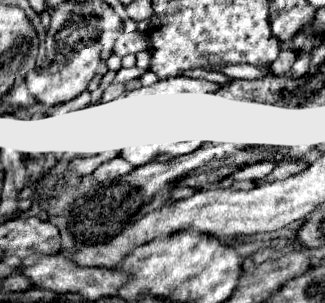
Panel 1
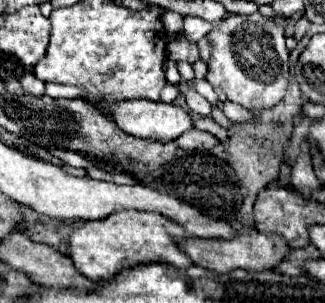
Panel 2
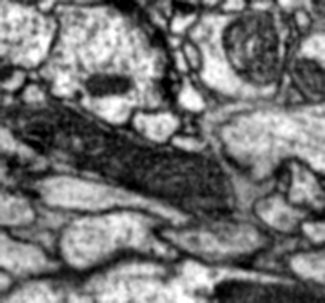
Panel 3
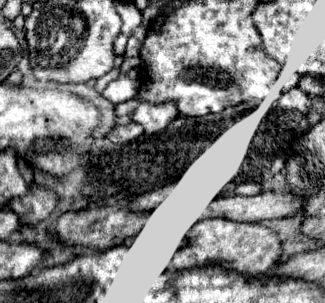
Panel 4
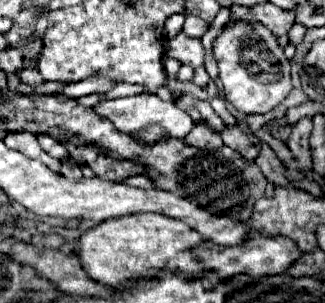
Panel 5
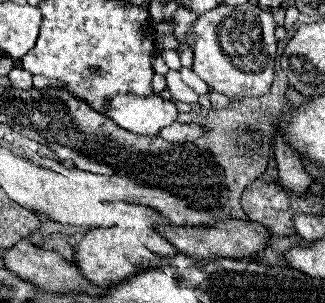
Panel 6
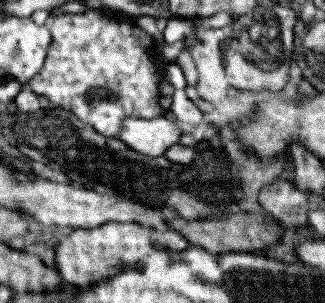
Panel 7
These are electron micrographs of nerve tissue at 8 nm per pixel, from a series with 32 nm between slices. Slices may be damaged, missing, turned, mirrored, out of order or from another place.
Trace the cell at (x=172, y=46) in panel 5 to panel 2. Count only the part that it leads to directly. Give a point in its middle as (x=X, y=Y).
(x=181, y=50)

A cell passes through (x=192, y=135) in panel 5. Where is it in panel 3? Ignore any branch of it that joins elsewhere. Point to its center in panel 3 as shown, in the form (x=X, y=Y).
(x=184, y=143)

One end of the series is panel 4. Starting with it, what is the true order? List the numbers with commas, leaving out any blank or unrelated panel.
4, 3, 7, 6, 2, 1, 5

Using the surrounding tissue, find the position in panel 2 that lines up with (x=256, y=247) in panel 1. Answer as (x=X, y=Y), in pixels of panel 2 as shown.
(x=57, y=231)

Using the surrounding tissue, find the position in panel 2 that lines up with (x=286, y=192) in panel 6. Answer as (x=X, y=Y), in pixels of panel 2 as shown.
(x=298, y=201)

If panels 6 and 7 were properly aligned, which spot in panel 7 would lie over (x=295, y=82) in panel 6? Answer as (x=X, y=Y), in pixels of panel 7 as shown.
(x=313, y=79)

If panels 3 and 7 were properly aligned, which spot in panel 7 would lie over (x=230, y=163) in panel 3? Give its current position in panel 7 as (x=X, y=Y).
(x=236, y=151)

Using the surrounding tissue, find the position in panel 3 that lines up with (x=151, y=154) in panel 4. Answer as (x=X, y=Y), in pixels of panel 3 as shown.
(x=160, y=164)

